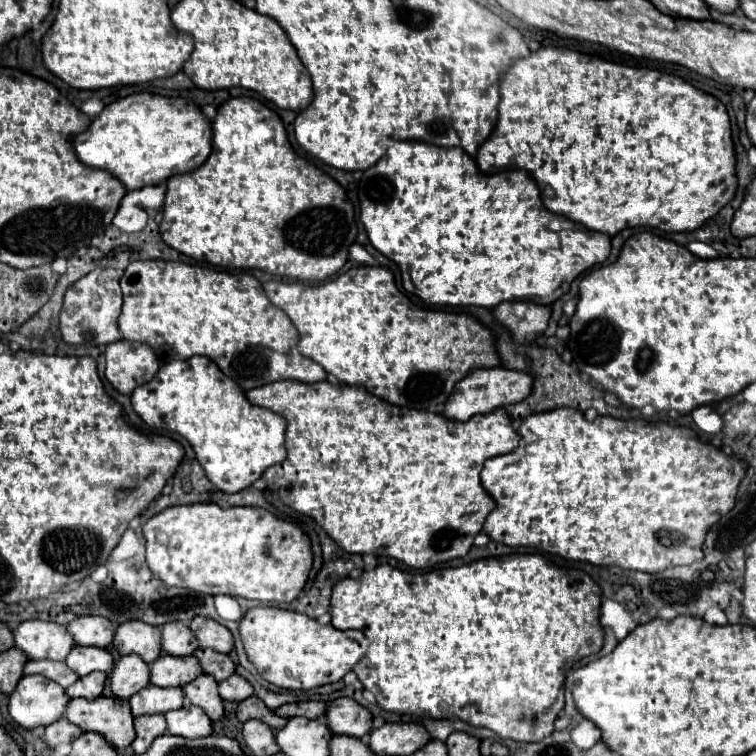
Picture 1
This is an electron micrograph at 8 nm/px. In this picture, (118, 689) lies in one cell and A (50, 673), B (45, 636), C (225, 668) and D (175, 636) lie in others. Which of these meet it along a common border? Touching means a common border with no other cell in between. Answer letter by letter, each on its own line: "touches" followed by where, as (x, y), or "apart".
A: apart
B: apart
C: apart
D: apart

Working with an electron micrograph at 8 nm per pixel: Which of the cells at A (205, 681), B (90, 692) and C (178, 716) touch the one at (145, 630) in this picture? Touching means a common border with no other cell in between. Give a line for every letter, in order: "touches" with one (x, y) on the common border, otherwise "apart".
A: apart
B: apart
C: apart

